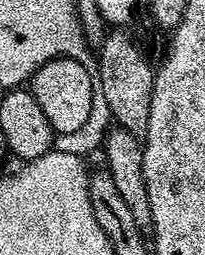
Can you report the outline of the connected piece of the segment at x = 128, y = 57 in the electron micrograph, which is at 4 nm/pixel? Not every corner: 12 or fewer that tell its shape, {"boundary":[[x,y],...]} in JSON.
{"boundary":[[127,30],[97,45],[97,92],[114,123],[149,126],[155,71]]}

